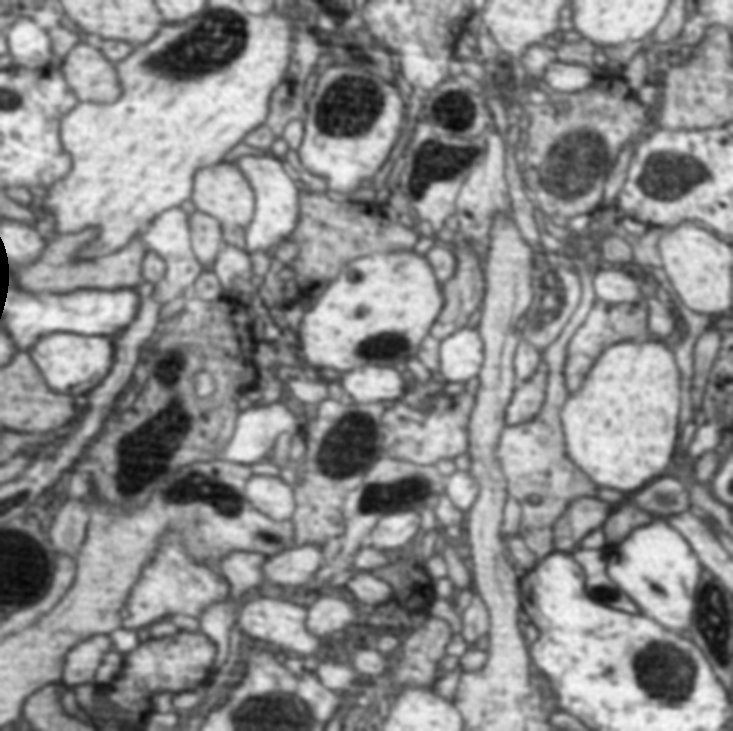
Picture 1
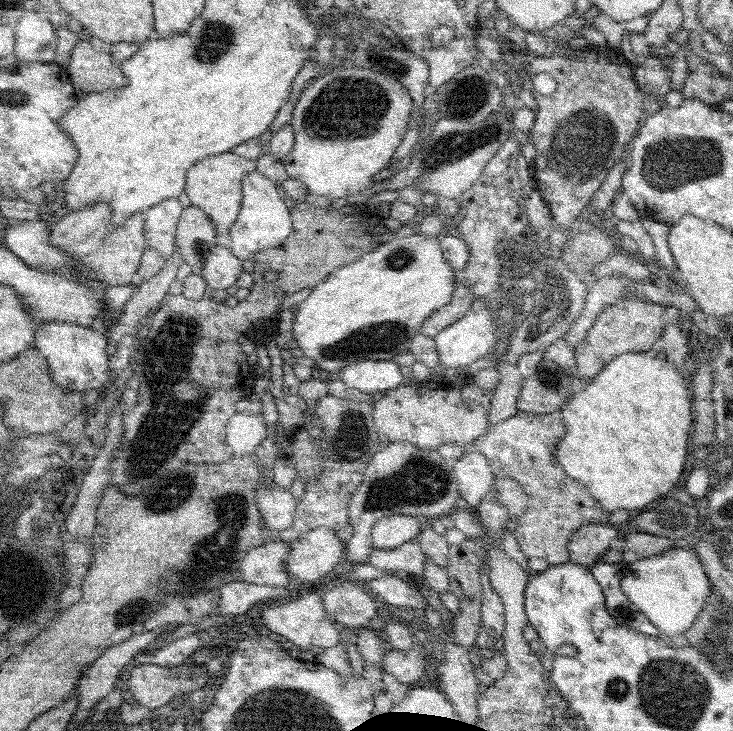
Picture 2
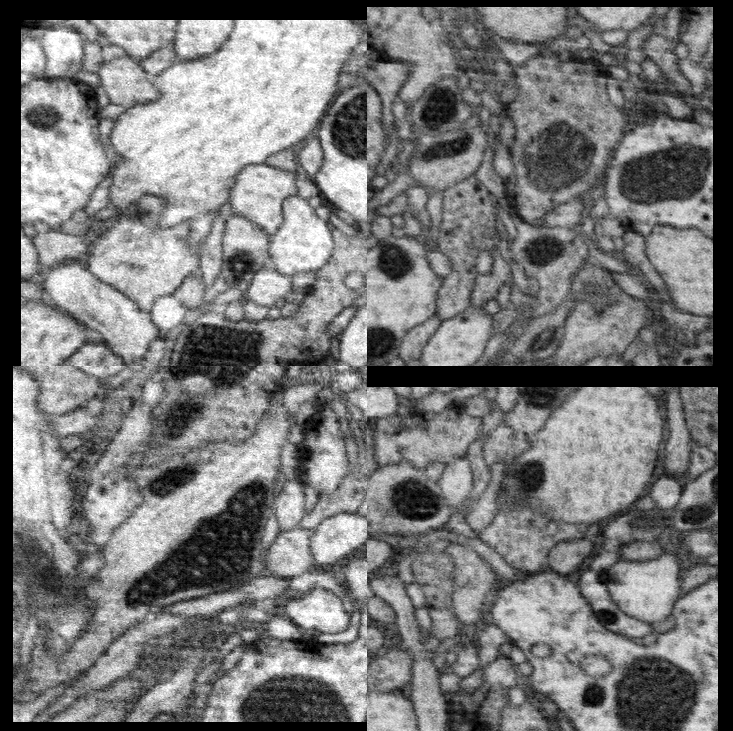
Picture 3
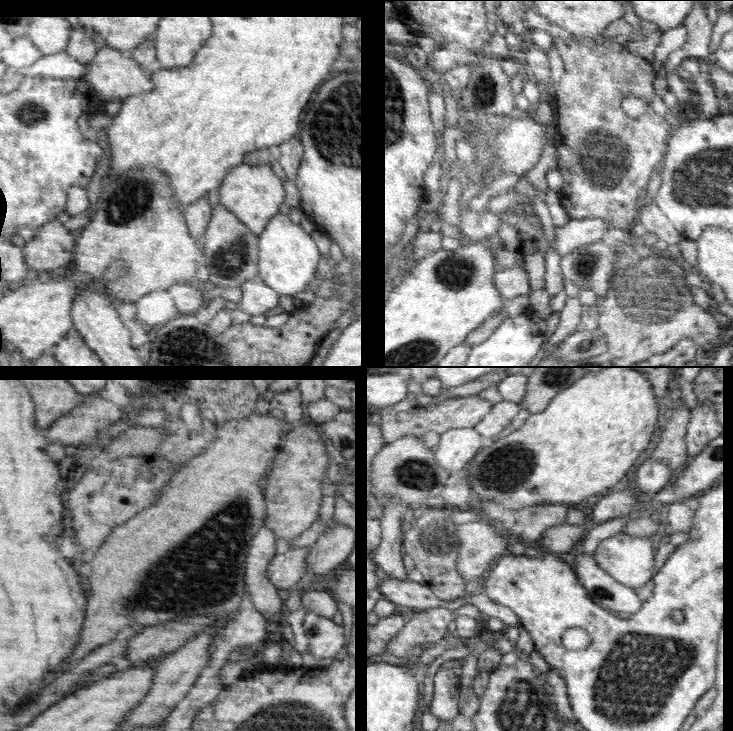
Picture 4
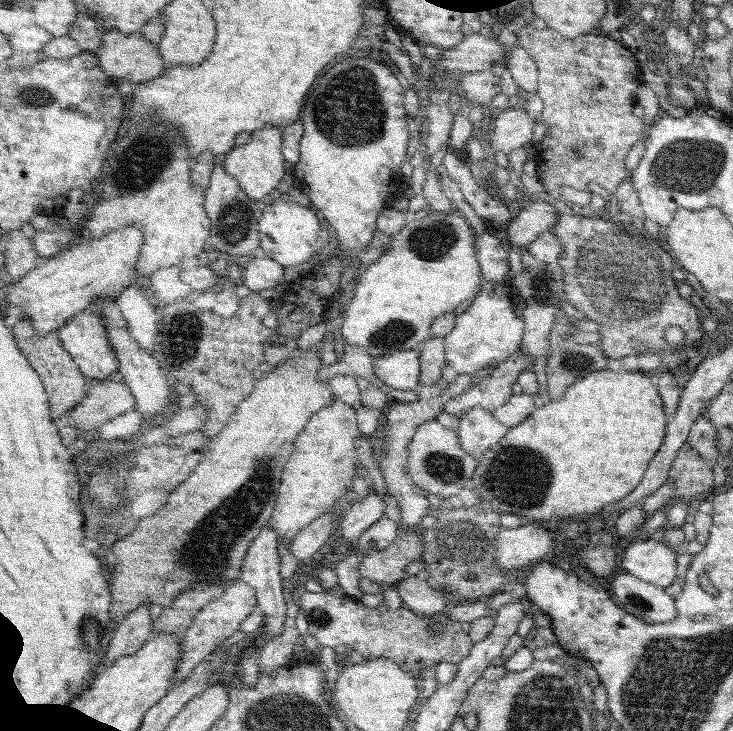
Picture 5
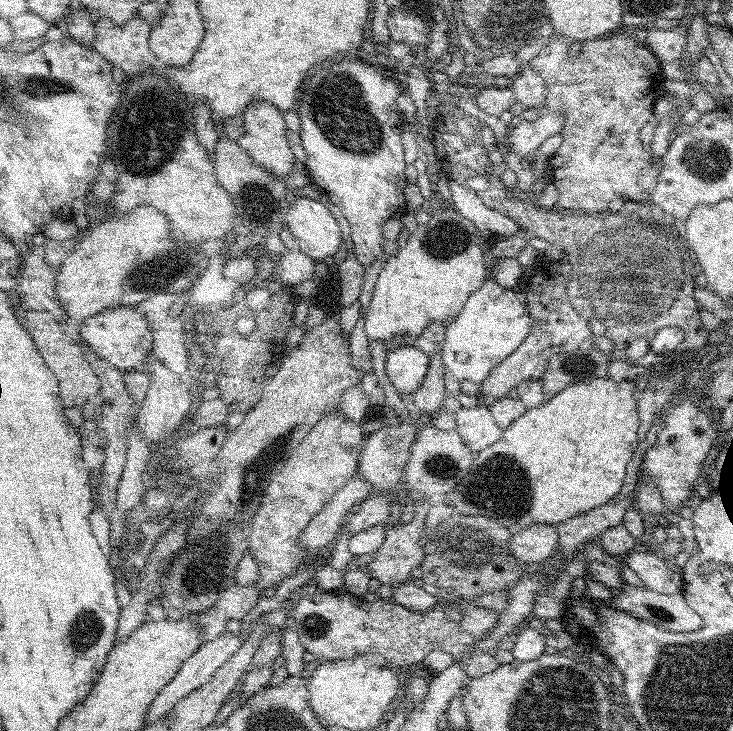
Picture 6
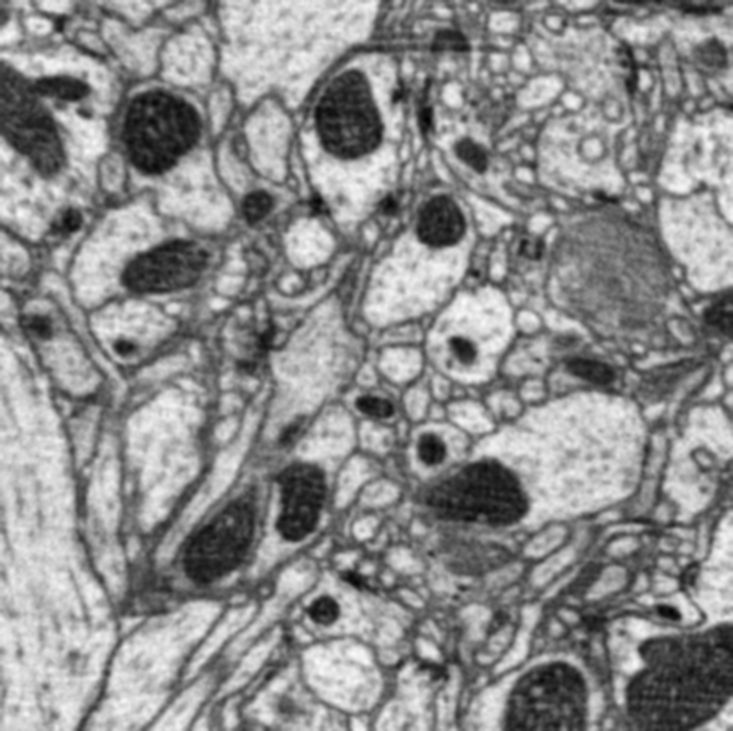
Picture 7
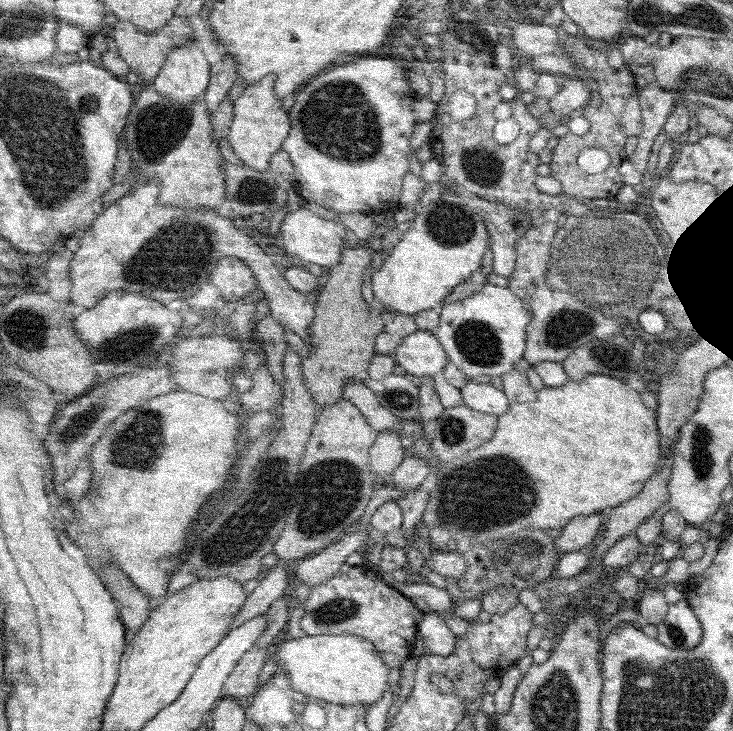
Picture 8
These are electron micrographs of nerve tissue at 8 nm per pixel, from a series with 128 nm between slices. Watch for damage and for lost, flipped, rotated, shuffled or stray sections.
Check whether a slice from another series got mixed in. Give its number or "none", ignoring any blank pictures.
none

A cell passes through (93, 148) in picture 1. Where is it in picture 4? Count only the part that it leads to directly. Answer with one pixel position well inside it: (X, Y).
(272, 43)

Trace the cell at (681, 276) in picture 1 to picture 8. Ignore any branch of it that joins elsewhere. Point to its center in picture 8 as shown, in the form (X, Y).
(688, 210)

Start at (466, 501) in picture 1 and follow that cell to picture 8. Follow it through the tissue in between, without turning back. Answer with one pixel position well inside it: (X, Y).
(489, 399)

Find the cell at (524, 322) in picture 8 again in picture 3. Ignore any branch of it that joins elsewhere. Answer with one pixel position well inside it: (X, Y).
(459, 342)

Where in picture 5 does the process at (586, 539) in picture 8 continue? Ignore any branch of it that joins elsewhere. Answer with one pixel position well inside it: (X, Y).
(525, 545)

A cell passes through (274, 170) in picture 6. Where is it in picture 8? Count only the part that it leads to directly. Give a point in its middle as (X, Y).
(261, 123)

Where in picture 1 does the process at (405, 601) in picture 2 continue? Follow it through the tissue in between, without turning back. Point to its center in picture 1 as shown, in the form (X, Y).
(367, 588)

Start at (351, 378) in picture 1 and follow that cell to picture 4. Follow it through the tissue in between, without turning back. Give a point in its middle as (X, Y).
(382, 392)

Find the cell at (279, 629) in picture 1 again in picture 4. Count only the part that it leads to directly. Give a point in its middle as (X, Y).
(325, 639)

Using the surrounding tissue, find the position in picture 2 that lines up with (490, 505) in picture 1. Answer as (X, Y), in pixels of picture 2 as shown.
(496, 507)

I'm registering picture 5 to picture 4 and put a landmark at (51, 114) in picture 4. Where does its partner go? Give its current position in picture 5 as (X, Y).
(50, 98)

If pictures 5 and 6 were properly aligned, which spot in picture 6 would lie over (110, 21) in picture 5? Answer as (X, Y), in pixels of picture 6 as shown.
(96, 11)

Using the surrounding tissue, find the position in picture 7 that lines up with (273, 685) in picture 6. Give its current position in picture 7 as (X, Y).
(281, 662)

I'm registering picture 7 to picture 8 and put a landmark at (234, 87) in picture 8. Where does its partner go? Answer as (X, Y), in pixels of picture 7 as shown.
(251, 87)

